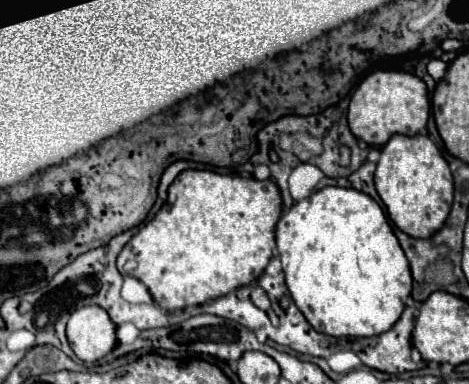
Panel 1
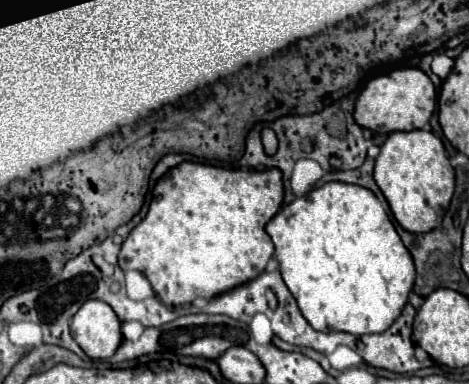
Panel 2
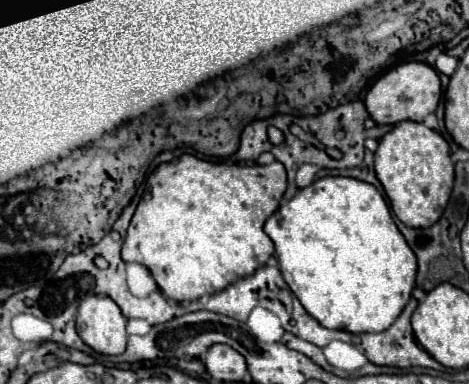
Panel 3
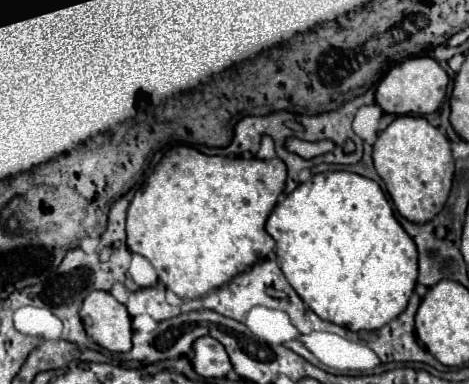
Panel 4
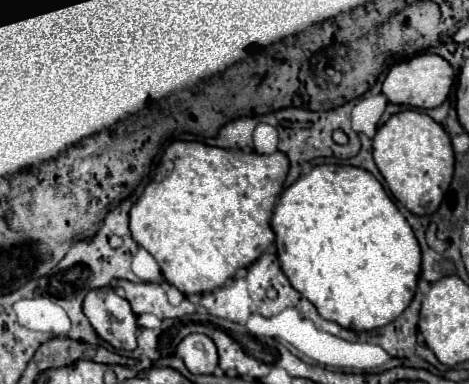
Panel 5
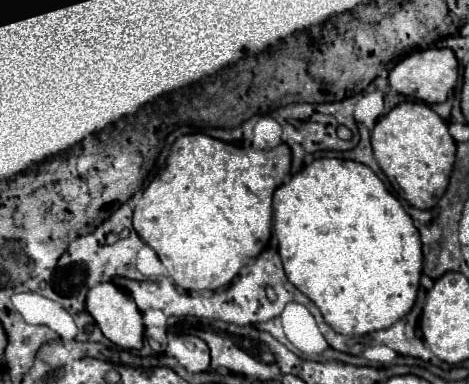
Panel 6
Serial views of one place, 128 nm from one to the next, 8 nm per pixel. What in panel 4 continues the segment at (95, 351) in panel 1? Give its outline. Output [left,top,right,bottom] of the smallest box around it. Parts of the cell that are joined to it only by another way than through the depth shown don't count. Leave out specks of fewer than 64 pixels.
[80,292,132,352]

